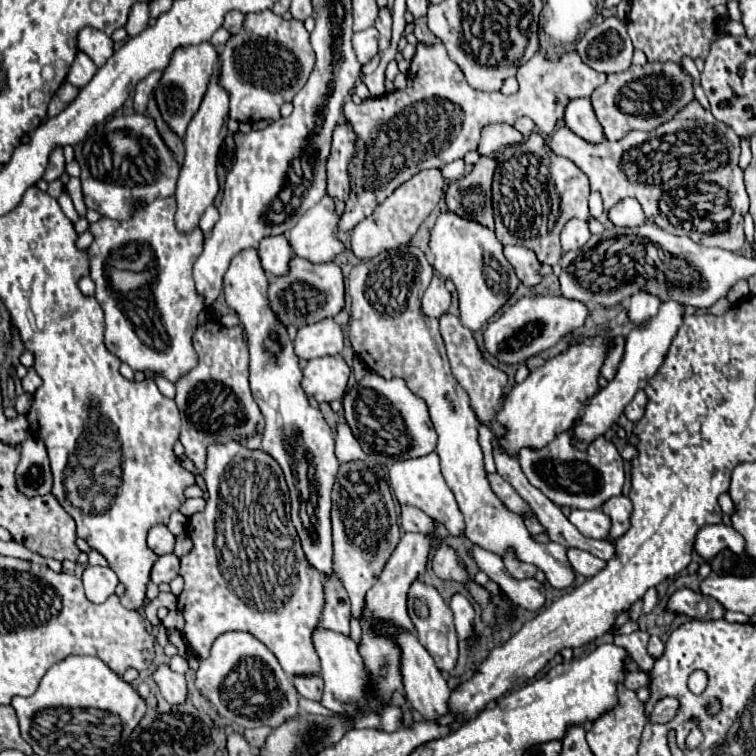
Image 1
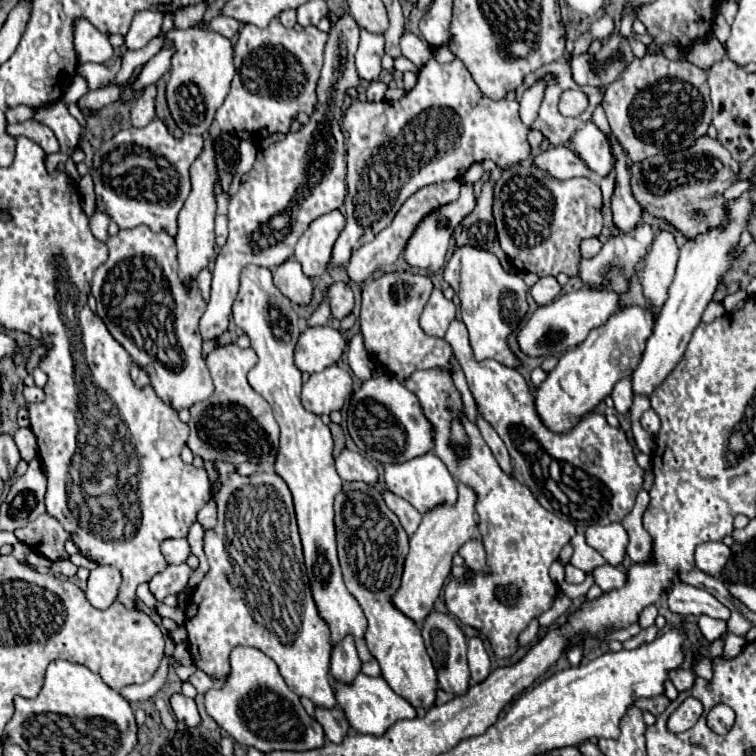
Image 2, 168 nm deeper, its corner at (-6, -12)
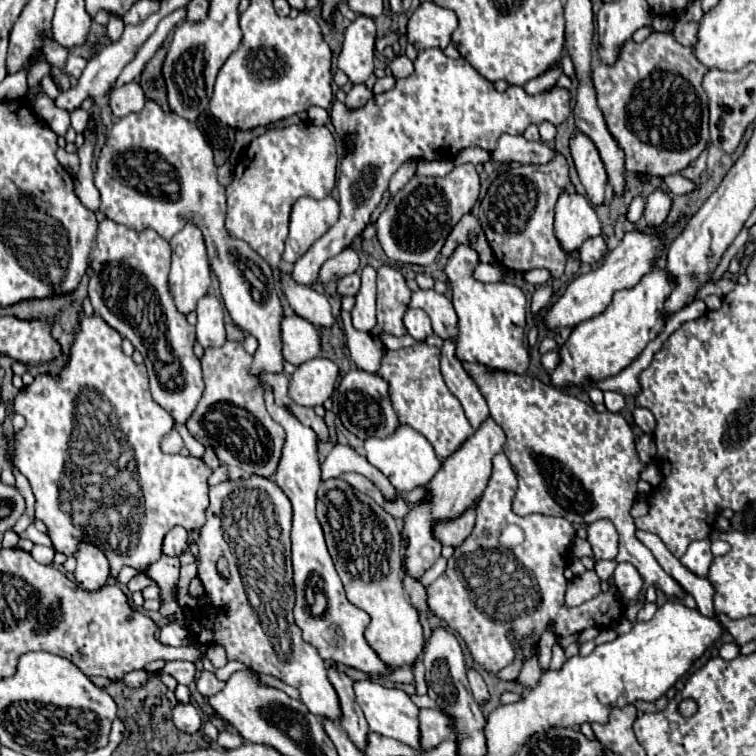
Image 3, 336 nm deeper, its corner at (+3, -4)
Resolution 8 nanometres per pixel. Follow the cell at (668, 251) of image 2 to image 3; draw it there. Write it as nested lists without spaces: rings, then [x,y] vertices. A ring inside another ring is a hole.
[[[656,188],[646,200],[646,210],[644,210],[646,224],[652,228],[662,226],[670,212],[670,204],[672,204],[672,198],[662,188]]]

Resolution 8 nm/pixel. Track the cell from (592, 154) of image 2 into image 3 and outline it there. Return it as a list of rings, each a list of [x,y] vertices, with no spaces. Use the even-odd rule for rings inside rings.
[[[578,134],[570,140],[570,150],[580,182],[586,188],[592,206],[602,206],[602,202],[606,200],[604,186],[608,184],[608,176],[600,160],[600,154],[596,152],[596,146],[592,144],[592,140],[588,140],[588,136]]]

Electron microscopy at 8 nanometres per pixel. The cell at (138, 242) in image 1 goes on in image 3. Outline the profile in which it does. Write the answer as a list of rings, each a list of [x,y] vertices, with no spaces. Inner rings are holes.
[[[106,218],[98,224],[90,266],[92,276],[88,296],[94,312],[142,352],[150,376],[152,398],[174,418],[176,424],[186,424],[200,402],[204,382],[200,360],[192,352],[196,340],[194,326],[188,324],[186,316],[176,312],[168,292],[170,244],[152,230],[136,232]]]

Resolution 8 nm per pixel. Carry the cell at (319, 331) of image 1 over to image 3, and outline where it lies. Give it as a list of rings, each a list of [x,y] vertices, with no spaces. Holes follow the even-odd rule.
[[[300,316],[282,318],[280,336],[282,336],[282,356],[286,362],[294,366],[300,366],[302,362],[312,360],[320,354],[318,328]]]

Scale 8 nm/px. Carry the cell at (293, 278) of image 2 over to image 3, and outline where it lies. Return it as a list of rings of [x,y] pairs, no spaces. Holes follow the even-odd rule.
[[[288,274],[282,276],[282,288],[284,288],[288,304],[292,306],[292,310],[298,316],[306,318],[316,328],[332,328],[334,326],[336,318],[332,316],[330,302],[324,294],[318,294],[310,286],[296,284]]]

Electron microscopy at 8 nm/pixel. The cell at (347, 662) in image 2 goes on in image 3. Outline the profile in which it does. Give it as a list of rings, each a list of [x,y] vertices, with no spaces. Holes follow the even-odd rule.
[[[328,668],[328,678],[340,698],[340,706],[342,706],[340,726],[348,734],[348,738],[354,742],[354,746],[364,752],[368,746],[368,732],[370,730],[368,730],[368,722],[356,702],[354,688],[352,688],[354,682],[344,672],[340,672],[336,668]]]

